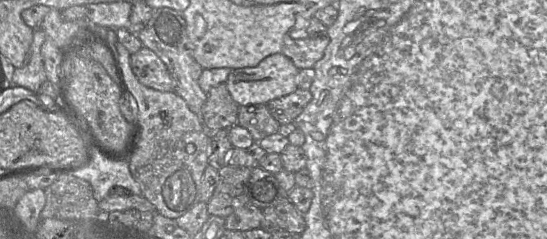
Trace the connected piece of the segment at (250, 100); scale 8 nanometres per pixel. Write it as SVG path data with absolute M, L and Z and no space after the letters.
M276 53L263 59L257 66L234 69L225 85L239 106L267 105L270 101L293 93L298 89L296 77L299 69L285 55Z

